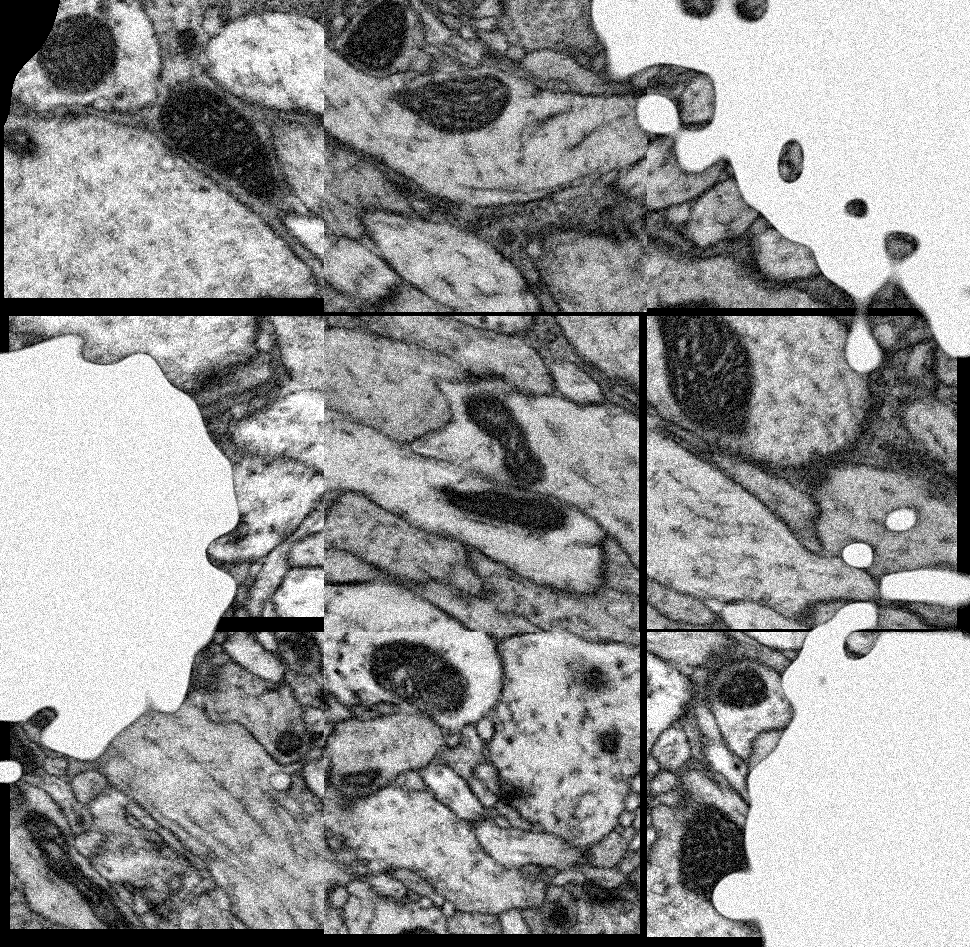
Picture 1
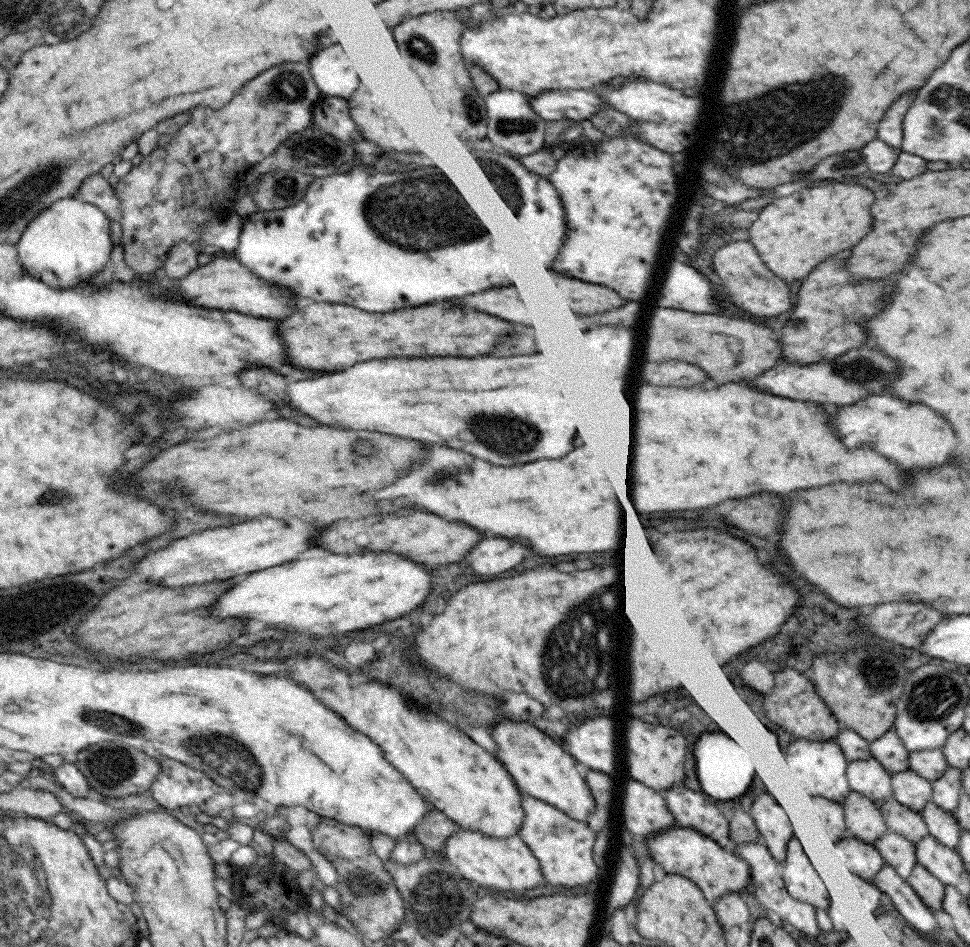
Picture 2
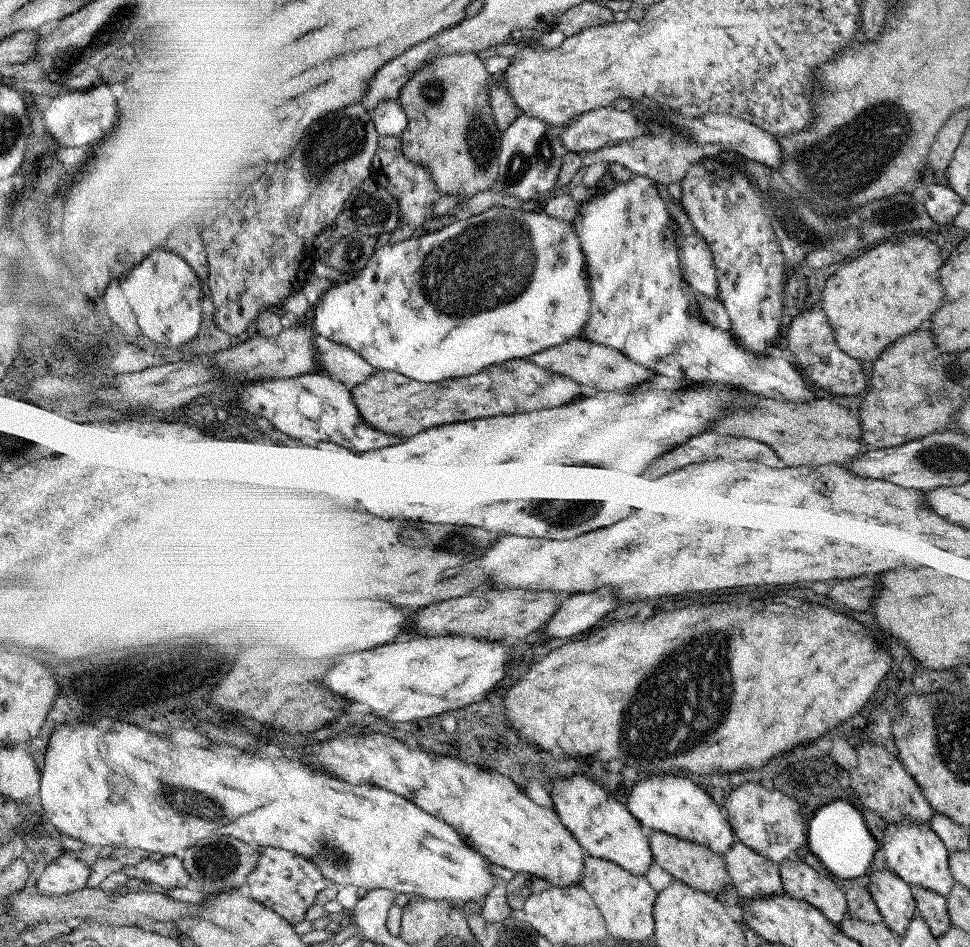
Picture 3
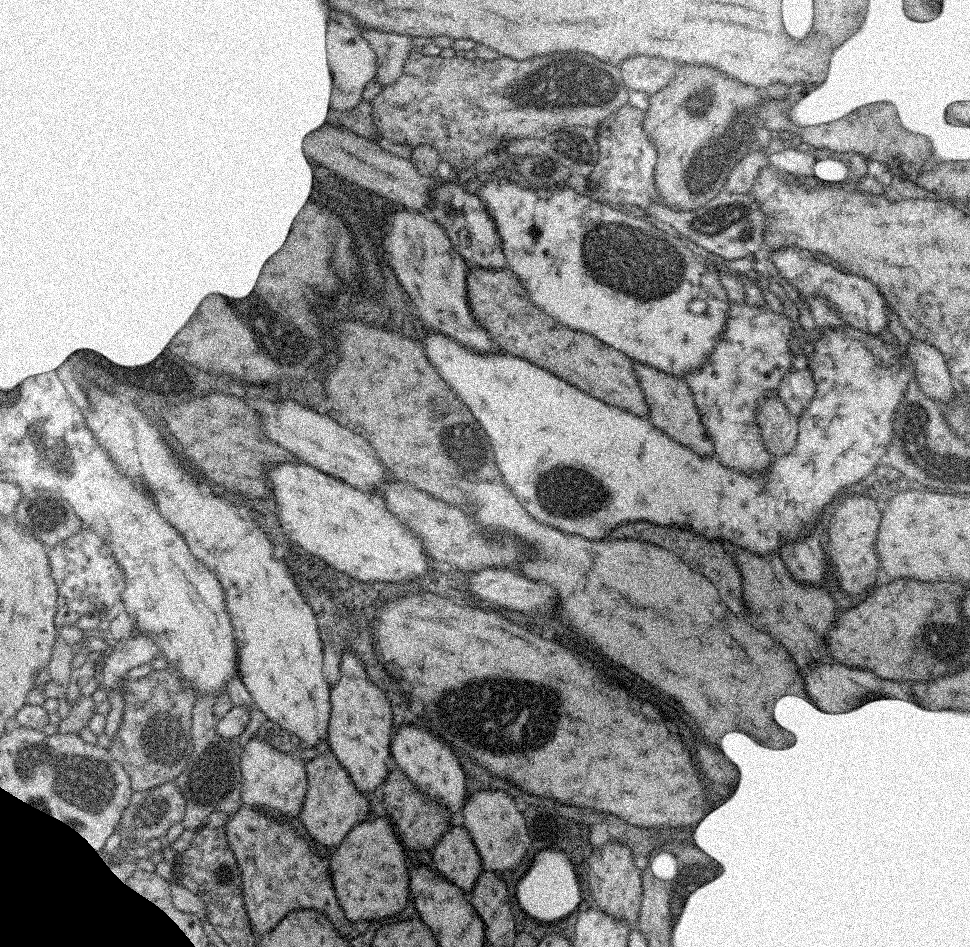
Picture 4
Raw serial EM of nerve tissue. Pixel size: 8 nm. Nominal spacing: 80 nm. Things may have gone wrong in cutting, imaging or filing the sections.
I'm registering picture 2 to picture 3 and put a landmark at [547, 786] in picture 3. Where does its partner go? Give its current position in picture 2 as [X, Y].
[476, 714]

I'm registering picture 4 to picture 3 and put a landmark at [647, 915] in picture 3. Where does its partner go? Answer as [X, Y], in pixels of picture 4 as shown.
[340, 833]

